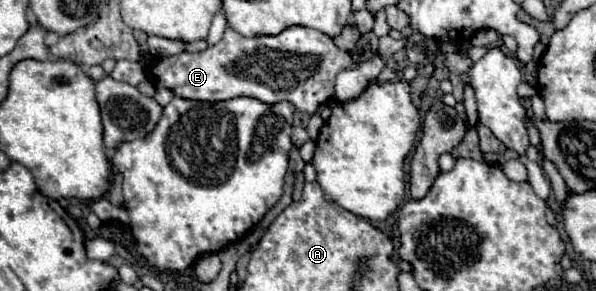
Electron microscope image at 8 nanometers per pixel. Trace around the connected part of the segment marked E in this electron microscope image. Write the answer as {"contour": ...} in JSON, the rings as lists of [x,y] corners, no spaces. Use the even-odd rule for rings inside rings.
{"contour":[[[227,26],[221,42],[209,46],[203,52],[181,52],[177,56],[157,58],[157,62],[151,68],[151,76],[155,78],[155,86],[173,90],[175,96],[187,98],[187,100],[219,102],[219,100],[229,100],[229,98],[237,98],[237,96],[257,98],[265,104],[289,100],[291,104],[295,104],[297,110],[301,110],[305,114],[315,114],[317,106],[321,106],[333,98],[335,76],[341,70],[353,68],[353,66],[355,64],[353,64],[349,52],[341,52],[327,34],[313,30],[313,28],[289,26],[275,36],[261,34],[261,36],[247,38],[247,36],[237,34],[231,26]]]}

